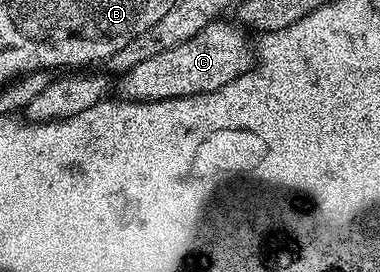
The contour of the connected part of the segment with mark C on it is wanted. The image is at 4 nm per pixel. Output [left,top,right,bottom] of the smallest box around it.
[116,20,256,102]

